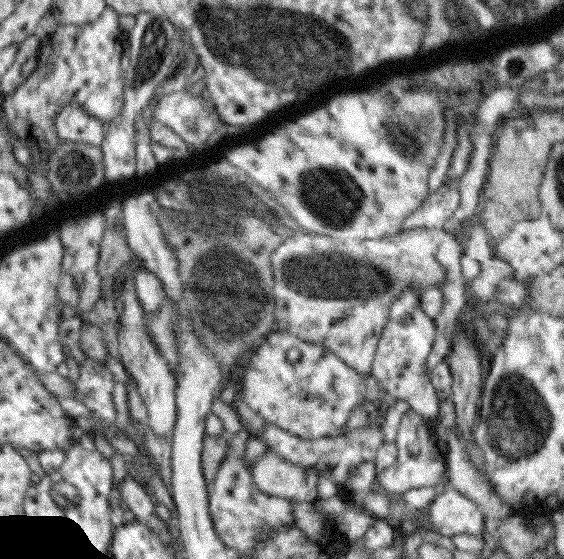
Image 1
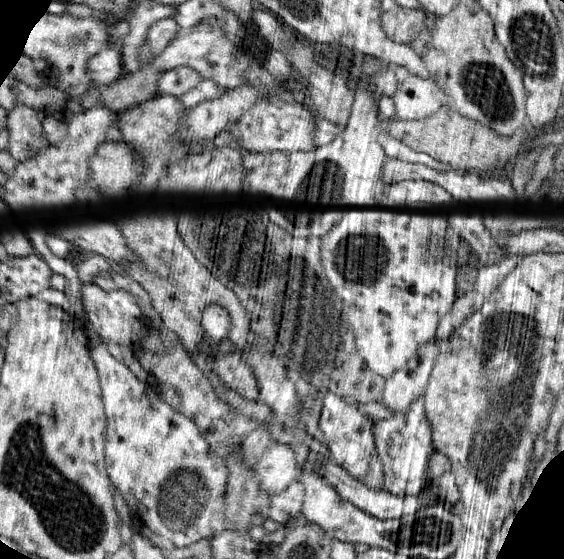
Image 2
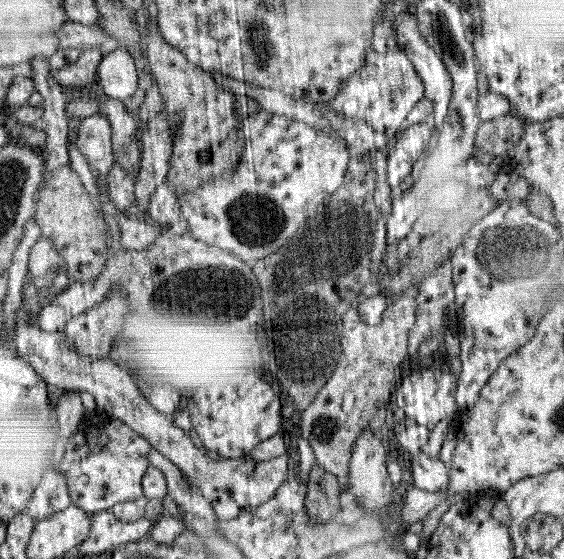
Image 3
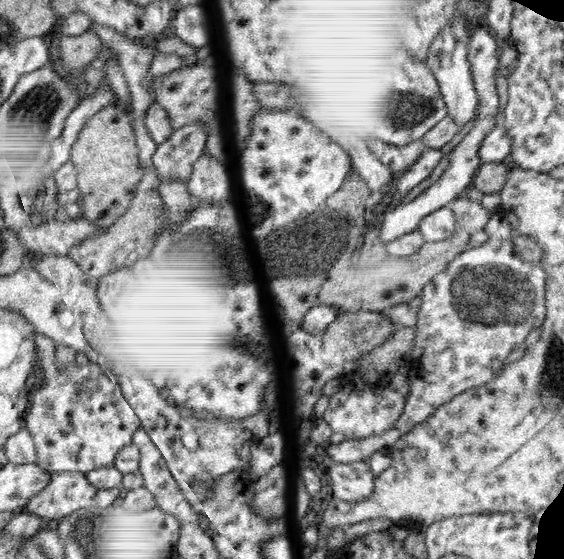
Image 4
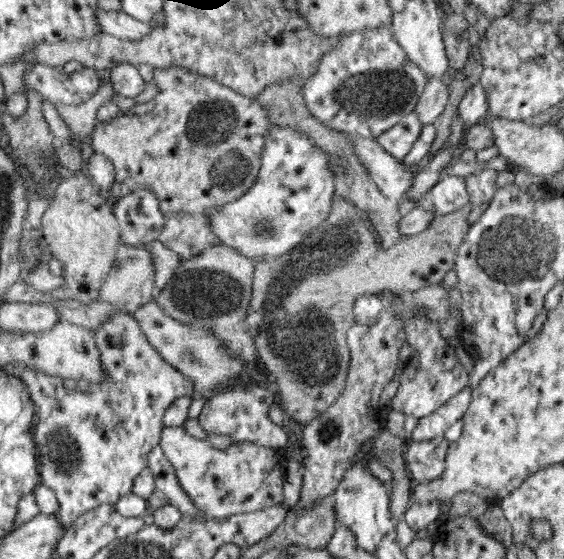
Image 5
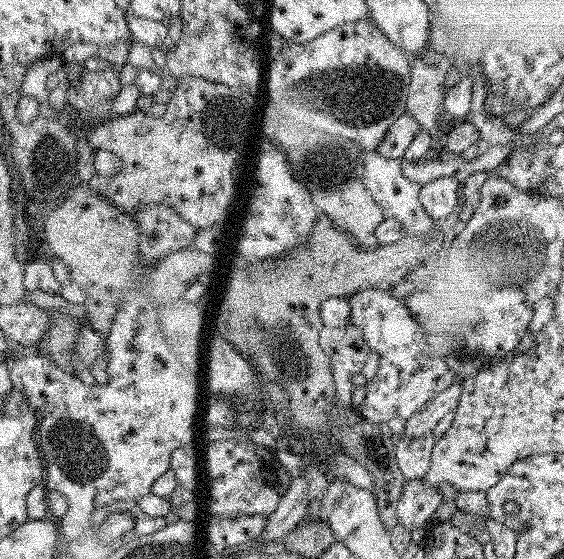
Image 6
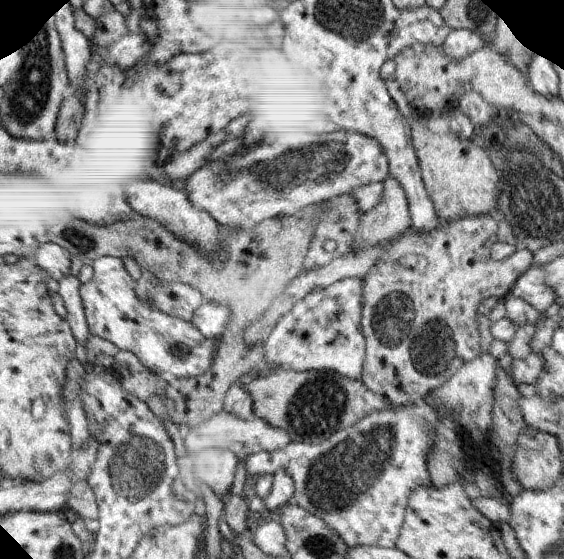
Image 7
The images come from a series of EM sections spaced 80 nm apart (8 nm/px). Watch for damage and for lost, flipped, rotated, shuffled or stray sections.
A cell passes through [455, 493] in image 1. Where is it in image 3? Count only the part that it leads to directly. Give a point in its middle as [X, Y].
[57, 536]

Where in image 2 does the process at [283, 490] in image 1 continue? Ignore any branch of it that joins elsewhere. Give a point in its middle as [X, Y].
[111, 172]

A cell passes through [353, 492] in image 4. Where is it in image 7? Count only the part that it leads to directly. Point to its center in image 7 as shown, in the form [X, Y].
[53, 259]

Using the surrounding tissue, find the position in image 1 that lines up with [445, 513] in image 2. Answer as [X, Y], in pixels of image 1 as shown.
[169, 48]

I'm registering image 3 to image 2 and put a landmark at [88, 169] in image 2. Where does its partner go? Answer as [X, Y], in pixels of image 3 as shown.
[242, 515]

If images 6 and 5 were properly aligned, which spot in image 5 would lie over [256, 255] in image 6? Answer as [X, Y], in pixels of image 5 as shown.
[286, 254]

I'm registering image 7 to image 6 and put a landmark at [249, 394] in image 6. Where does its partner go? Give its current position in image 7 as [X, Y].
[214, 188]

